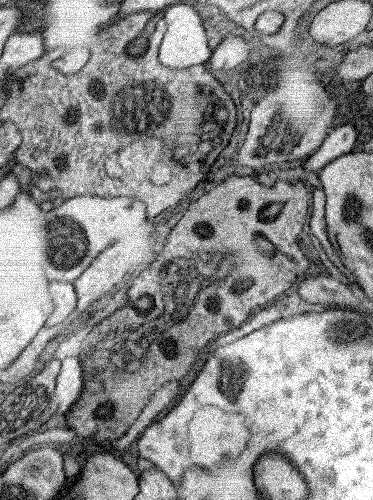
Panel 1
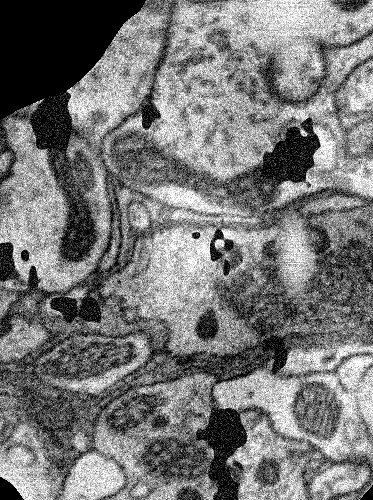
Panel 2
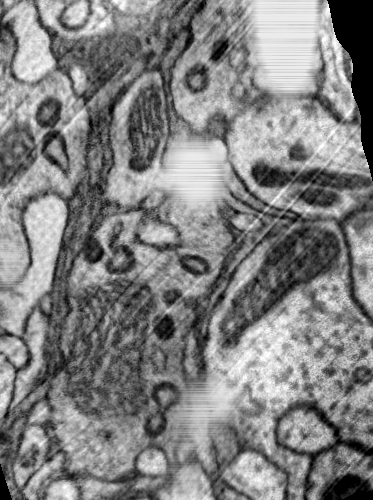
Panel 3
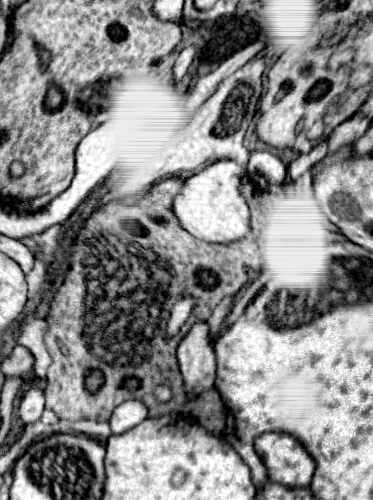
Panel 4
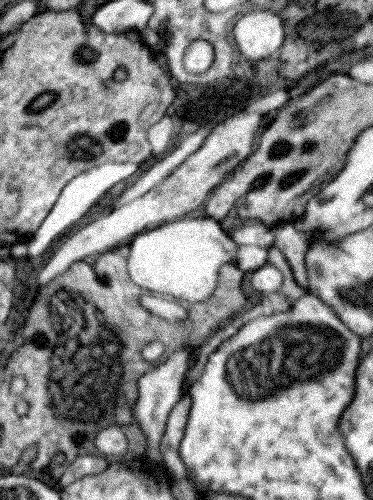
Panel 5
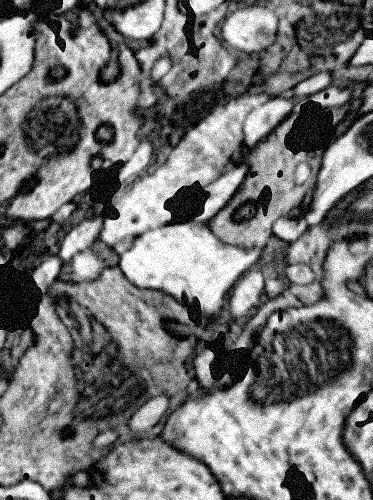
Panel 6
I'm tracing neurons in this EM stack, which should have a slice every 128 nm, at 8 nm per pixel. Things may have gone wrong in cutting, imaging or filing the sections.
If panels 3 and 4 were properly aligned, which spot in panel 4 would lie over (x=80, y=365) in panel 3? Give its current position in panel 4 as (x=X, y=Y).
(x=99, y=299)

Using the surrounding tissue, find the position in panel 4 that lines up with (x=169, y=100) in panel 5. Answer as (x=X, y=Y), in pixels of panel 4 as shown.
(x=181, y=45)

